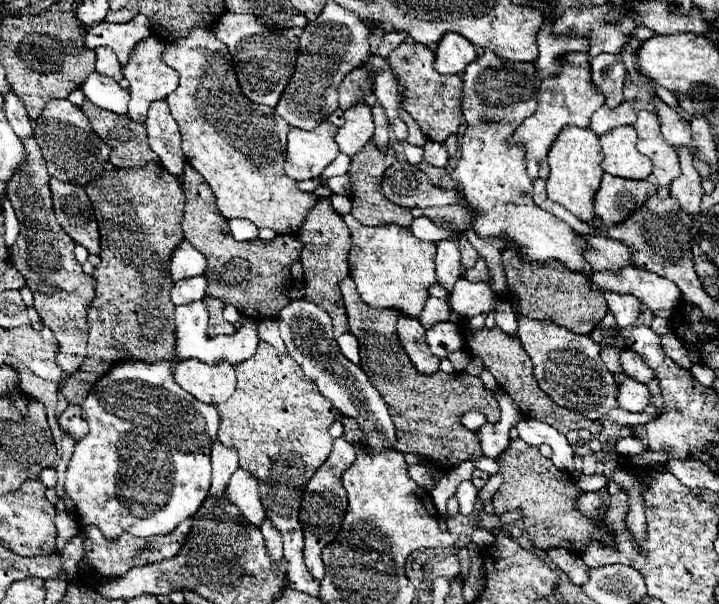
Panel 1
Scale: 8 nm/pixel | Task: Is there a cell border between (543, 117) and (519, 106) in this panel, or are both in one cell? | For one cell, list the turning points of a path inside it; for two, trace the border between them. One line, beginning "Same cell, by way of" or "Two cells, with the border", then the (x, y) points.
Two cells, with the border (542, 80), (537, 97), (537, 110), (519, 125), (513, 138), (510, 138), (510, 142), (525, 146), (527, 173), (533, 184), (532, 196)

